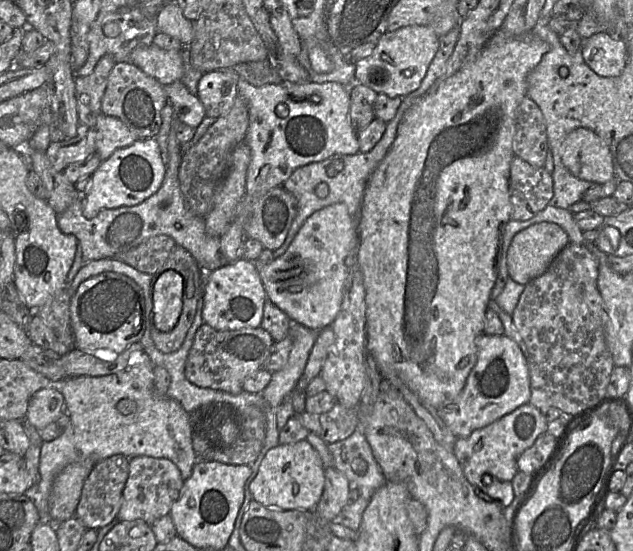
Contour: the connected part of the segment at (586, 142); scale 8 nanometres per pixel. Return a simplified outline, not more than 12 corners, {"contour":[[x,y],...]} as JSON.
{"contour":[[576,128],[561,145],[577,178],[615,178],[610,149],[594,131]]}

